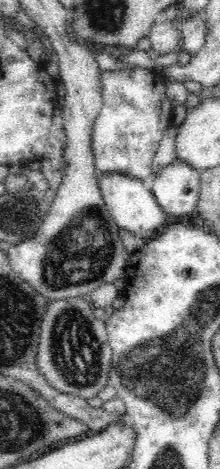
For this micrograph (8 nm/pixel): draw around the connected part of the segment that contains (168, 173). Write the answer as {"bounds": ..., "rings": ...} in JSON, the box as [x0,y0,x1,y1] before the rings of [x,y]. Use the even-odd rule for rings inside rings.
{"bounds":[148,160,201,217],"rings":[[[174,160],[154,174],[155,180],[148,182],[148,184],[164,212],[179,217],[184,216],[184,214],[190,214],[197,206],[200,196],[200,174],[201,171],[190,167],[190,165]]]}

